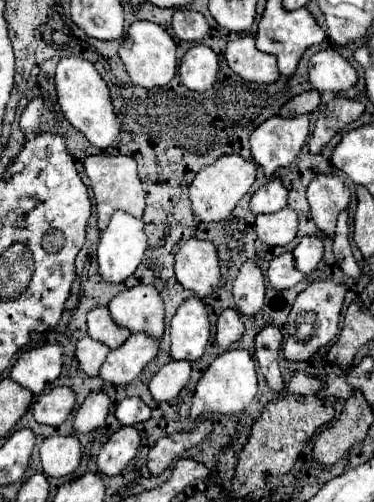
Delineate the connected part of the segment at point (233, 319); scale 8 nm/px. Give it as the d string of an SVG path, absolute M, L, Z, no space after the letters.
M234 309L222 311L216 323L216 335L214 335L216 345L222 351L226 351L242 337L242 333L244 333L244 323L240 321L240 315Z

